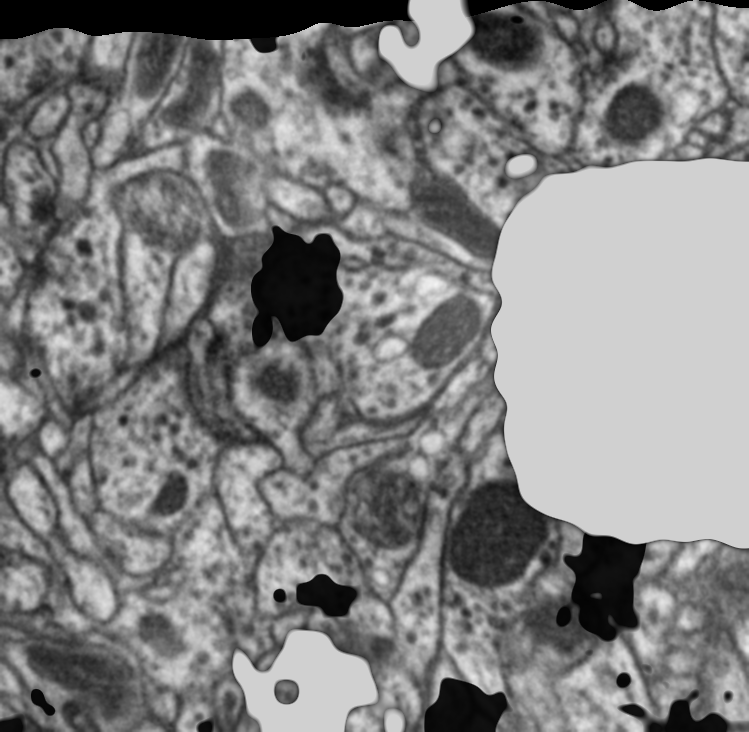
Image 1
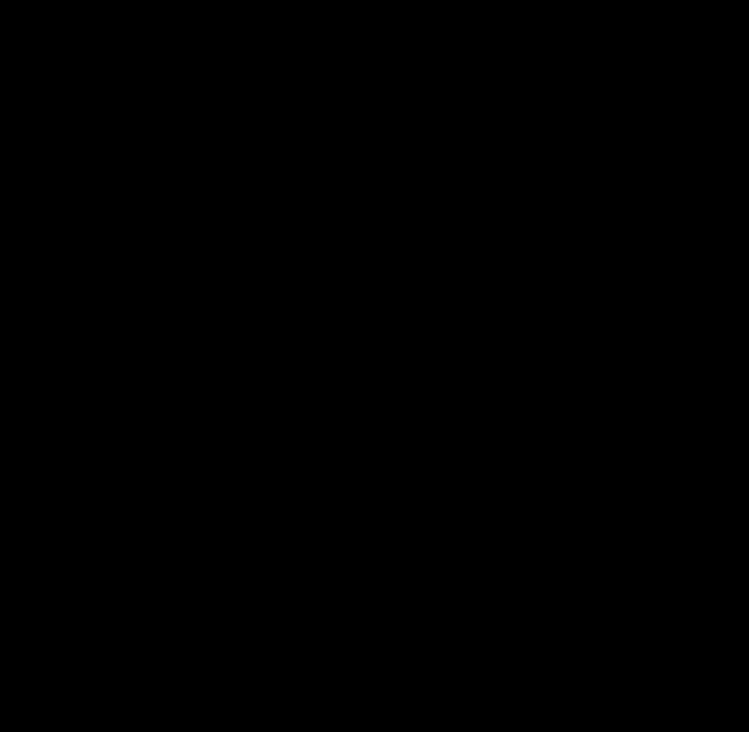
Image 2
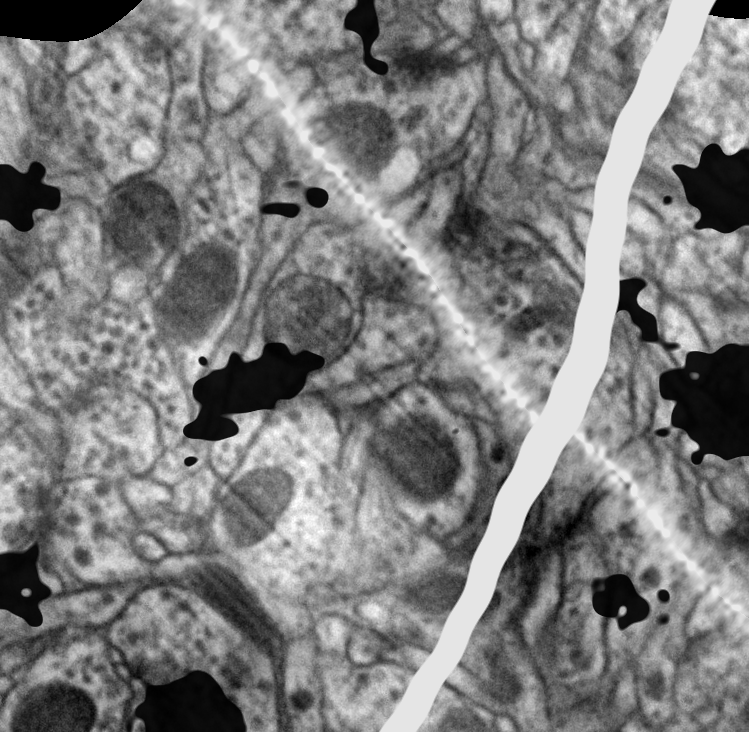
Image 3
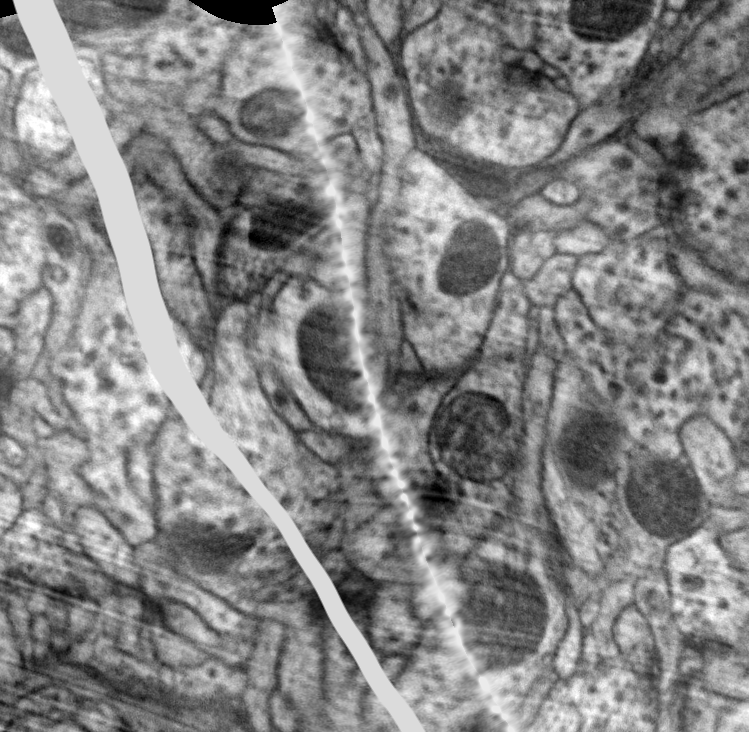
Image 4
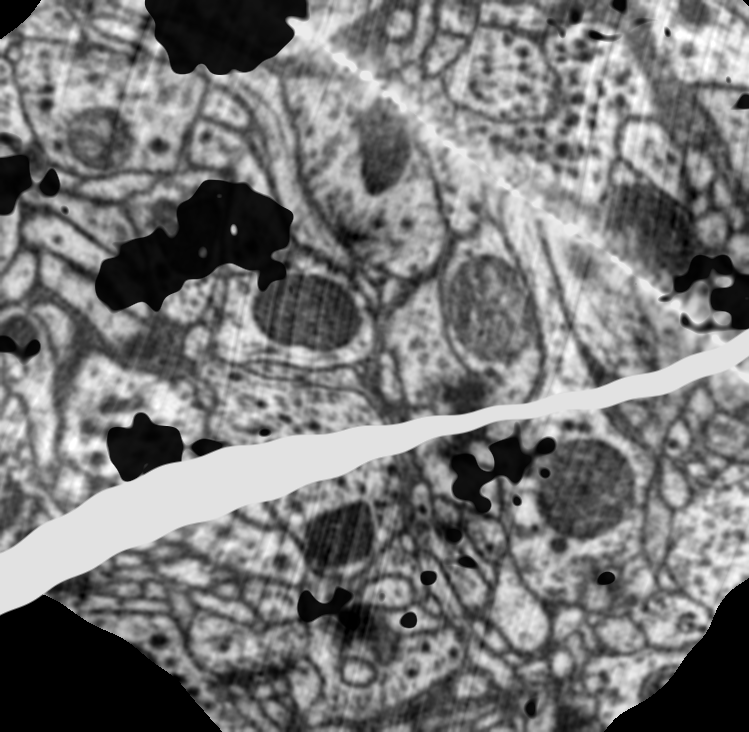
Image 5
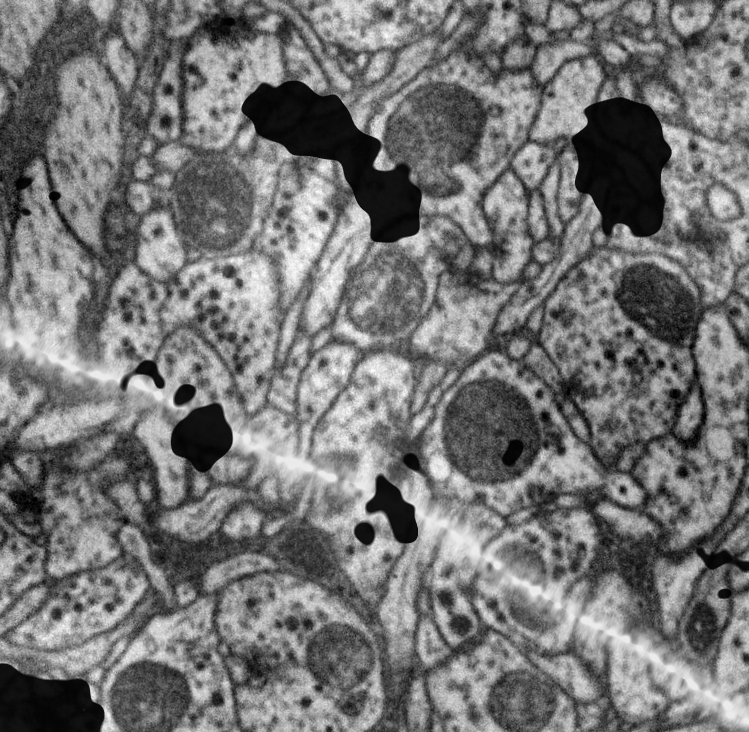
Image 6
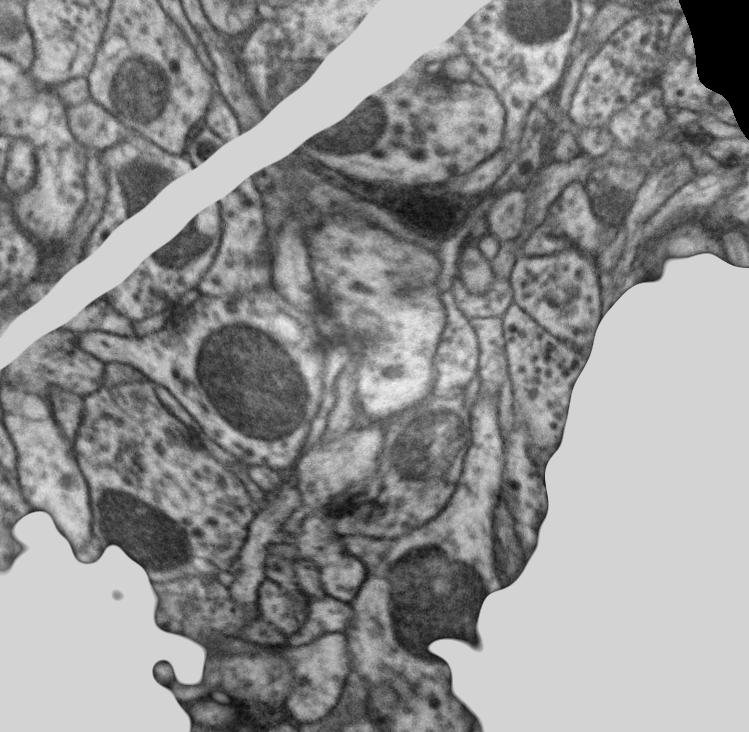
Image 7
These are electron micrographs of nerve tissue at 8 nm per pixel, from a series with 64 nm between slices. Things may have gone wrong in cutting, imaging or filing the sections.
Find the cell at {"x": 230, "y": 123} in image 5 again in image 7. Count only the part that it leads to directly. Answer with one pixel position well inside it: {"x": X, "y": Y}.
{"x": 219, "y": 117}

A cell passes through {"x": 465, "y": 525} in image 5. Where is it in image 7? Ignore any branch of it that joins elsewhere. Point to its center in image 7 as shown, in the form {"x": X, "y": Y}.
{"x": 328, "y": 613}

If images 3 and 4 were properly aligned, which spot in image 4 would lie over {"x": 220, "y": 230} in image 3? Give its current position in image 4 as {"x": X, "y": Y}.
{"x": 588, "y": 508}

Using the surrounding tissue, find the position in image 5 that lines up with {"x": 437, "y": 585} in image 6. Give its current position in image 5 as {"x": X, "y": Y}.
{"x": 251, "y": 157}

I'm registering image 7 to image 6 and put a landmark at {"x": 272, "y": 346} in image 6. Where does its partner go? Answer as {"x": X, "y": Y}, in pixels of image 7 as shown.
{"x": 513, "y": 361}

